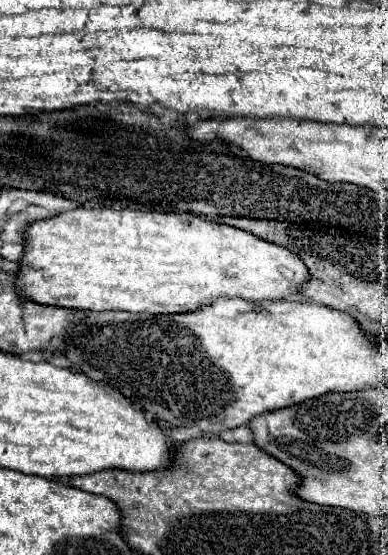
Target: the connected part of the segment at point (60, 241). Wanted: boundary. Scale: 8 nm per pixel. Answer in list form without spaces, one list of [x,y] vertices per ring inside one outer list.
[[[77,207],[49,219],[31,221],[25,227],[25,253],[19,259],[17,293],[39,305],[57,305],[85,311],[131,311],[169,315],[195,311],[213,297],[241,297],[247,301],[287,299],[297,295],[309,279],[303,261],[289,249],[263,241],[247,231],[213,223],[201,215],[129,211],[129,209],[85,209]]]

